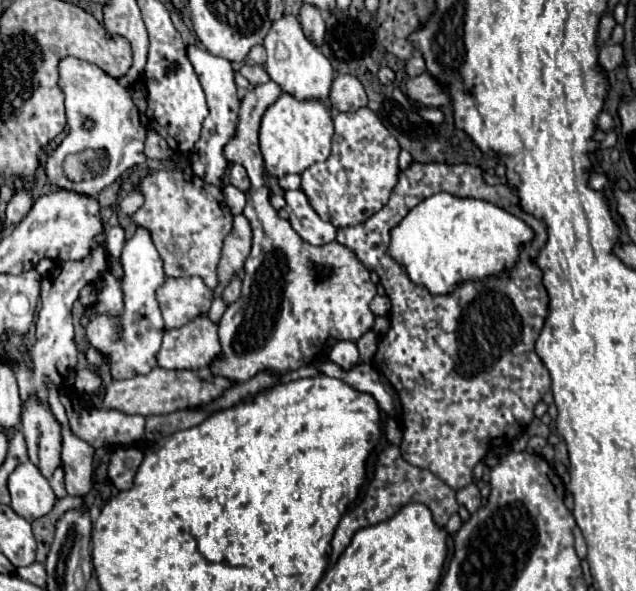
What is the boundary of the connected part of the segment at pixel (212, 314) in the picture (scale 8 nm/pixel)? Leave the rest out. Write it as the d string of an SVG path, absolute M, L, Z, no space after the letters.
M217 296L213 306L211 306L211 310L209 310L209 318L211 320L219 320L225 314L225 310L227 310L227 302L223 300L223 296Z

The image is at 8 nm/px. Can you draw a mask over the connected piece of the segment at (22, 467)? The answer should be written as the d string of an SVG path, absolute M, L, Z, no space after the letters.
M31 462L19 464L11 472L11 476L7 478L7 488L11 492L9 506L15 514L27 518L27 522L45 516L57 500L49 482L39 474L39 470Z

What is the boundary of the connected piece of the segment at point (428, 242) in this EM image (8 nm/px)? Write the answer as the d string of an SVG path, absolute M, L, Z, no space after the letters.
M439 192L417 204L391 232L389 254L405 266L409 278L415 284L429 288L431 294L447 294L463 280L495 276L501 274L505 268L511 268L519 258L519 246L523 242L529 242L531 238L533 230L523 220L515 218L503 208L497 208L495 204L475 198L455 198L447 192Z

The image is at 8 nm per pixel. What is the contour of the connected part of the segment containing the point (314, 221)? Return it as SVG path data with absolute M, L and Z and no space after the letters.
M287 190L285 200L287 200L289 222L305 242L313 246L323 246L335 240L335 234L337 234L335 226L331 226L329 222L323 222L317 216L317 212L311 208L303 190Z

